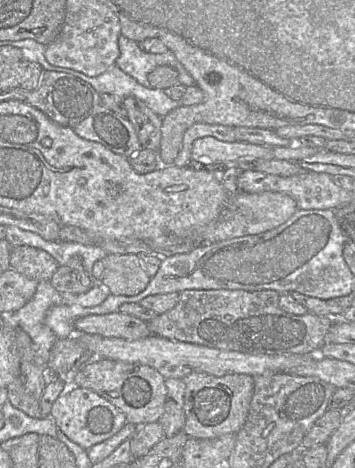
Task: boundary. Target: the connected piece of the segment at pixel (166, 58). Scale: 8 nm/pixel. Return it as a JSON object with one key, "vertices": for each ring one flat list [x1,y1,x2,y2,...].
{"vertices":[[120,35,118,45,120,54,116,60,116,65,141,85,151,88,148,74,156,67,162,65,168,65,177,70,178,84,186,87,196,85,194,78,186,71,171,51,160,54,145,52,136,41,123,35]]}

